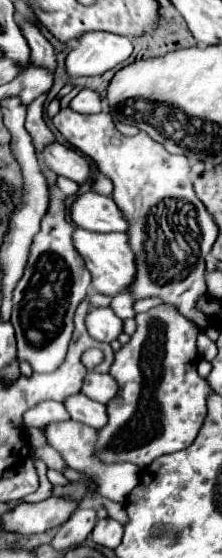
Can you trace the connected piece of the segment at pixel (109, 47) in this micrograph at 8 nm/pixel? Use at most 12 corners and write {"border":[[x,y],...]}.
{"border":[[87,32],[65,60],[69,78],[99,76],[125,62],[131,40]]}

